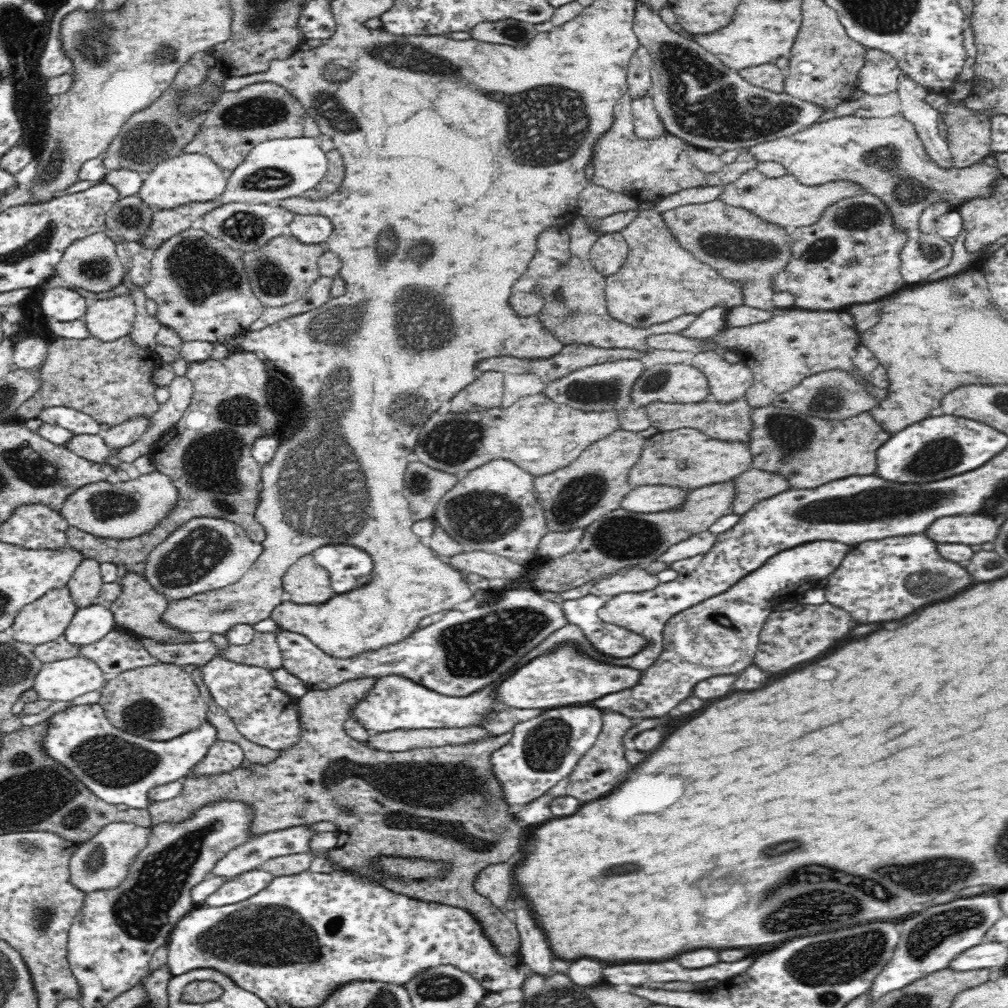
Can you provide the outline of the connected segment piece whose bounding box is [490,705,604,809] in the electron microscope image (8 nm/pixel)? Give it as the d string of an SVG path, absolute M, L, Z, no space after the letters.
M594 706L557 707L548 709L544 714L531 720L518 722L512 728L511 742L490 754L490 767L498 781L498 788L502 789L502 797L508 806L518 809L537 798L544 796L552 786L556 786L564 777L568 777L574 770L582 754L586 753L596 742L602 730L603 712Z

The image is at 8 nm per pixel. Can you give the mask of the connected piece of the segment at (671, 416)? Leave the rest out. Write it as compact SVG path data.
M744 396L732 402L718 402L716 400L706 400L699 403L656 401L647 404L644 409L646 409L650 426L664 432L693 428L707 433L708 436L718 440L748 443L752 429L752 421L750 418L751 406Z

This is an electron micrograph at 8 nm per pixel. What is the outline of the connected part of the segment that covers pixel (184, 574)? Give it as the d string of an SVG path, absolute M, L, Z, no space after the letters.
M191 518L148 555L145 578L154 590L169 600L182 600L238 582L263 552L264 546L248 538L243 527L235 522L221 518Z

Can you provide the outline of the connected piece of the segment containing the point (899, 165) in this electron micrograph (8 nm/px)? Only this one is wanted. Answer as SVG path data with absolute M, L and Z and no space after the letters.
M901 114L886 118L858 118L856 115L814 123L790 137L777 138L746 149L756 164L777 162L802 184L816 186L832 180L853 180L892 209L900 231L917 232L920 216L928 206L947 202L956 211L972 200L994 198L995 184L1003 176L992 158L966 169L942 168L925 151L913 122Z

